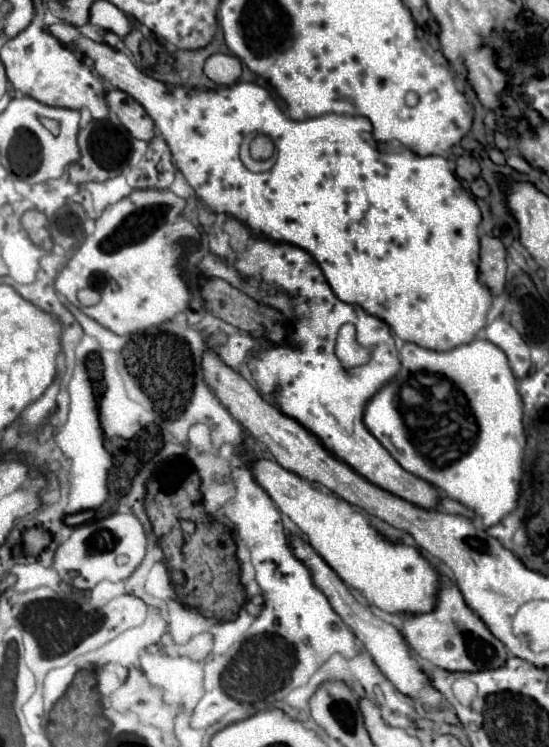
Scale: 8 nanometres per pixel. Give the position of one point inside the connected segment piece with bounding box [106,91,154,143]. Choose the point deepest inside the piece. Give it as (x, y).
(131, 114)

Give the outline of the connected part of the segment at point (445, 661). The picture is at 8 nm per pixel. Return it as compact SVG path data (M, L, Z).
M442 575L438 603L432 613L402 617L402 633L410 649L426 663L444 671L476 673L502 667L508 661L508 649L488 631L484 621L464 603L458 587Z

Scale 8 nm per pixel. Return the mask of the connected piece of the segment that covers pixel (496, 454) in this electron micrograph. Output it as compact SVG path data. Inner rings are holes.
M474 339L442 353L404 343L400 363L398 375L366 403L366 429L408 473L432 483L450 499L470 507L482 519L484 527L498 525L506 515L518 509L520 479L524 473L522 457L526 449L522 425L524 405L516 387L516 377L508 367L508 357L494 343Z

